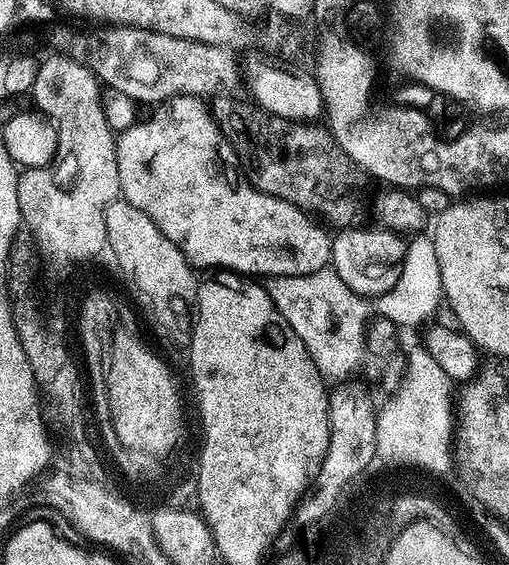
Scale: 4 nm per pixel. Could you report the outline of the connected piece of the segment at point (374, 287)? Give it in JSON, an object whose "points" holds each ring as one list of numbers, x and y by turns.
{"points":[[378,225,344,227,331,241,330,266,358,295,372,297,391,291,399,280,403,262,407,256,408,240,400,232,388,231]]}

